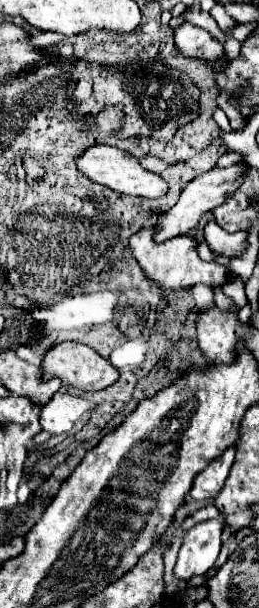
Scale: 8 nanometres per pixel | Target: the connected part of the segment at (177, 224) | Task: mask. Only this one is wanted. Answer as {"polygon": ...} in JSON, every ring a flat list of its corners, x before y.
{"polygon":[[236,165,232,167,224,167,224,169,212,169,196,179,192,179,180,193,180,199,178,203,164,211,164,213,154,213,150,219,152,219,152,229,154,229,154,241,166,241,166,239,172,239,172,237,178,237,178,235,186,235,190,229,194,229,200,221,200,217,214,209,214,205,220,205,224,199,226,199,226,193,232,193,234,189,238,189,238,181,242,181,242,169,238,169]]}

